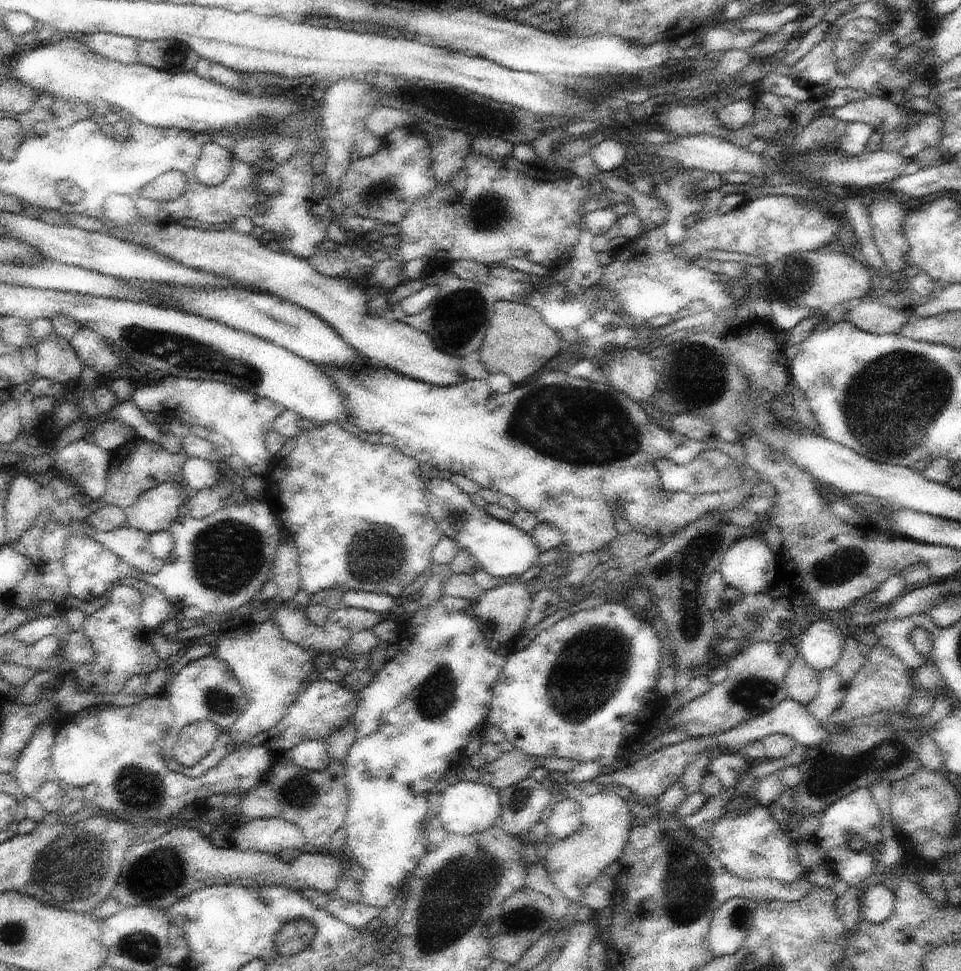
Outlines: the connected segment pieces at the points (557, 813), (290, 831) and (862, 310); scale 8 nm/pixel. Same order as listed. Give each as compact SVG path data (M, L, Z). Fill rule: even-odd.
M560 795L553 805L554 808L546 824L549 832L561 841L580 828L581 807L576 799Z
M280 817L252 819L246 825L234 825L234 836L229 845L242 850L259 850L275 855L285 848L303 850L308 839L293 822Z
M872 297L862 298L845 304L847 313L844 316L855 327L869 333L883 335L898 333L907 321L909 312L897 310L879 303Z

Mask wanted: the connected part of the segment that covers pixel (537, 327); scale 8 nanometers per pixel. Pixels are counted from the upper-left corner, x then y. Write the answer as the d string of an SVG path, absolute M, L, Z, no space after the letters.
M499 300L479 354L491 373L502 373L509 376L514 384L521 385L558 354L562 348L560 337L538 309L524 303Z

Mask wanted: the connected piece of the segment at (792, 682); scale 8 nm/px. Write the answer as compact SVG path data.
M798 652L787 672L787 696L807 705L818 694L820 675L821 671L812 668Z

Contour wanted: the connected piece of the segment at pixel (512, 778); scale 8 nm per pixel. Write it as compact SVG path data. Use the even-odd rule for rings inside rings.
M507 747L503 755L479 770L479 781L496 787L499 791L518 784L538 768L535 757L518 747Z

